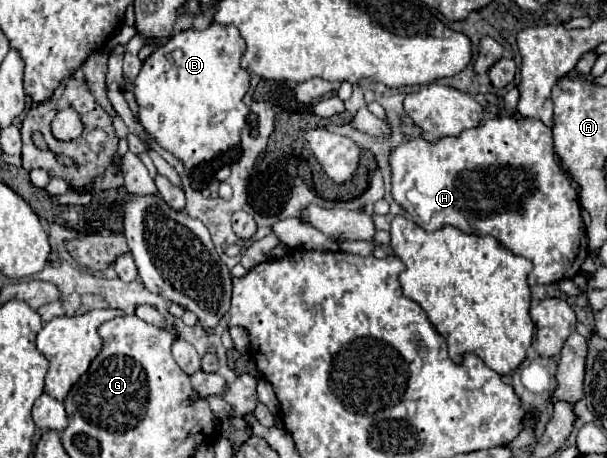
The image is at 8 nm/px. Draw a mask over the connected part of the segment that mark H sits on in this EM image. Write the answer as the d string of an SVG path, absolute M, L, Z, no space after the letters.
M505 114L495 116L477 128L463 130L459 136L445 136L433 142L423 136L415 136L391 152L389 164L393 200L400 206L405 204L405 200L412 204L414 210L405 212L409 212L415 224L423 230L435 232L443 226L453 226L465 234L493 236L515 256L523 256L533 262L533 272L527 276L529 286L555 284L579 274L589 250L585 224L577 192L553 158L551 130L541 120L515 120Z

